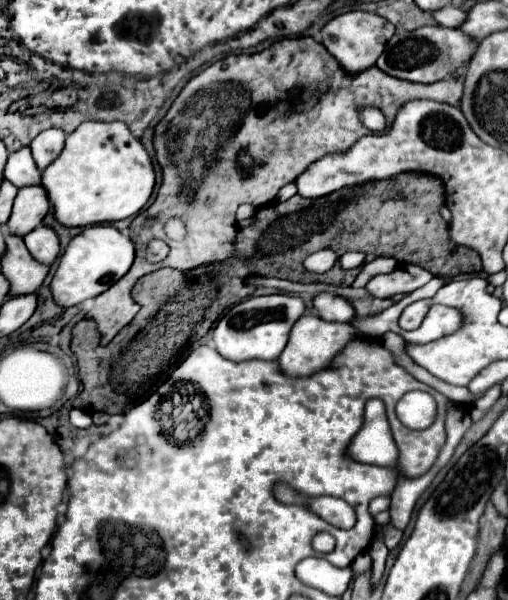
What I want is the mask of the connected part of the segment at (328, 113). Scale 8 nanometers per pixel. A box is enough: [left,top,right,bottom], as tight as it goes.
[87,36,463,336]

